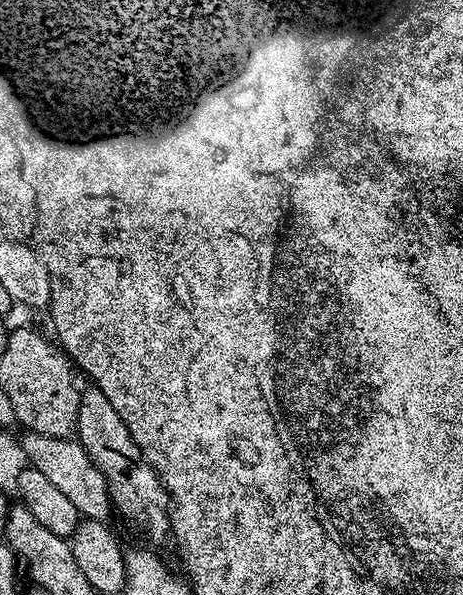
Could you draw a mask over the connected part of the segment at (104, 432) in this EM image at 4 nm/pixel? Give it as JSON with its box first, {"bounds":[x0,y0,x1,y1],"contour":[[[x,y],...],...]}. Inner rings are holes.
{"bounds":[75,385,169,542],"contour":[[[84,385],[79,391],[79,407],[75,421],[77,440],[91,457],[91,463],[105,476],[107,492],[111,497],[111,505],[116,515],[127,521],[131,530],[136,530],[147,542],[159,542],[169,534],[169,514],[161,507],[168,505],[167,489],[161,484],[158,474],[148,464],[139,446],[133,440],[129,428],[113,404],[109,404],[109,396],[101,392],[95,385]]]}

